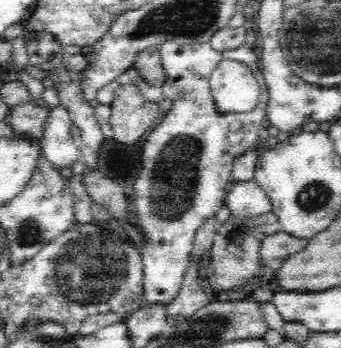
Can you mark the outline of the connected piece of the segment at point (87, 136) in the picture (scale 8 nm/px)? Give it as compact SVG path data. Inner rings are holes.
M45 30L31 31L31 37L27 40L27 44L29 62L32 65L37 65L46 73L46 77L53 82L52 87L58 94L60 105L68 111L73 124L81 131L81 141L78 146L81 148L82 155L86 160L87 168L98 169L96 157L98 157L98 147L104 141L104 136L96 118L94 118L93 108L90 107L89 102L84 98L80 83L76 80L75 75L68 70L68 64L66 64L66 59L64 59L66 54L63 46L58 42L56 36Z

